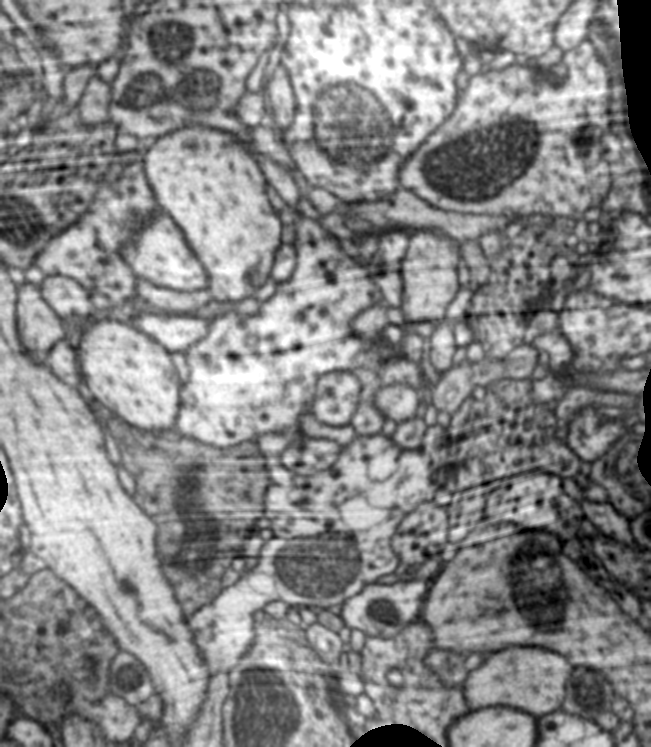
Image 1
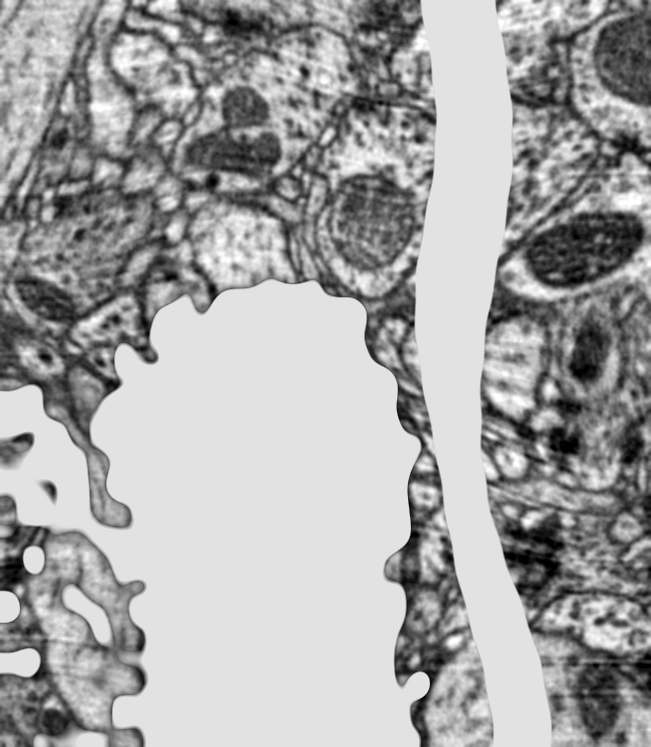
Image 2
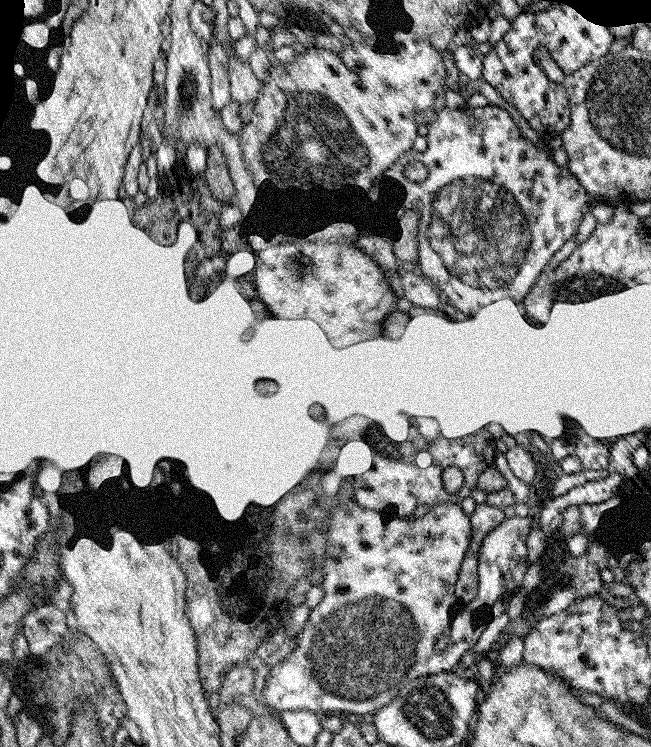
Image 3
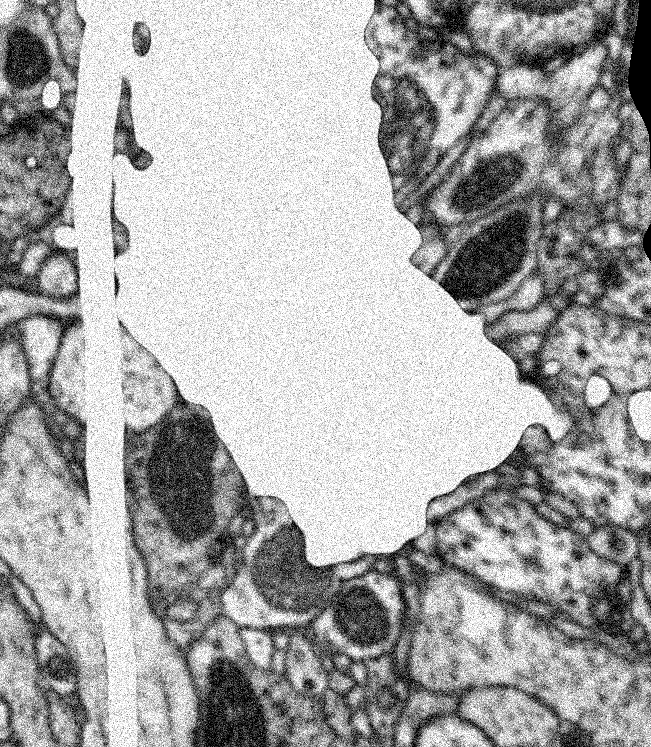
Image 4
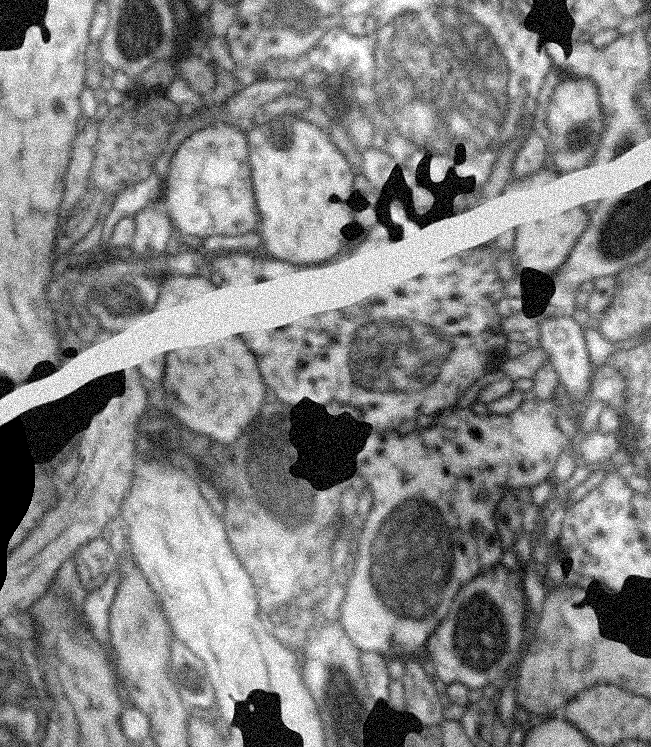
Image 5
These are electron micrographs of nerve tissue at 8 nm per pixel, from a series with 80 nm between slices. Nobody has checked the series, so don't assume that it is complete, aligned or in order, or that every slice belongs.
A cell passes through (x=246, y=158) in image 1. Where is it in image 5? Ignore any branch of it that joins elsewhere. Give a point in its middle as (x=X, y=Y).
(x=303, y=184)

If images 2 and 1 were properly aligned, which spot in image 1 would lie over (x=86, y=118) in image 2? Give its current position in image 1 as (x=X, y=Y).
(x=31, y=56)

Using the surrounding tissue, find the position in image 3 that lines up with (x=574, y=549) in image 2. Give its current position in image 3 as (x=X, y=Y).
(x=572, y=544)

